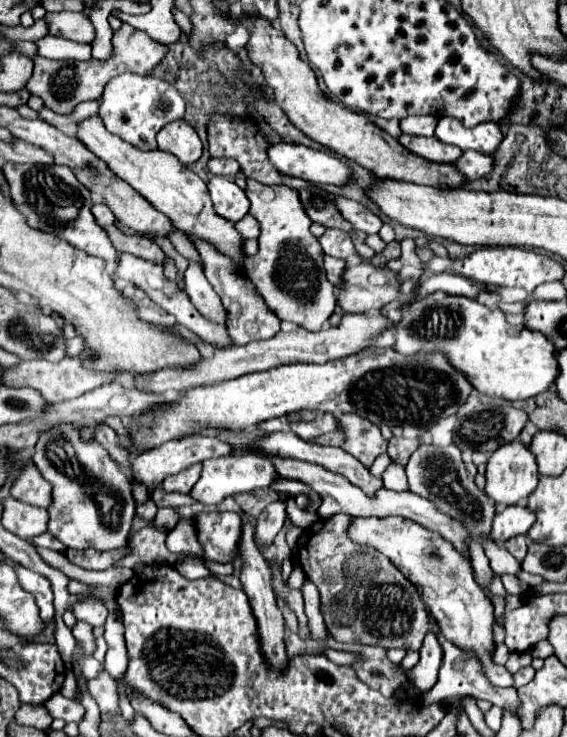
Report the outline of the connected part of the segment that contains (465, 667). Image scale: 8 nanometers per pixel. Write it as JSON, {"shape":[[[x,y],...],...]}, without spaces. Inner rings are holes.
{"shape":[[[431,619],[431,625],[433,625],[433,633],[439,635],[439,641],[443,645],[443,665],[439,669],[439,681],[435,683],[433,691],[429,691],[427,695],[423,693],[421,695],[421,703],[433,703],[433,701],[441,701],[441,699],[455,699],[455,697],[461,697],[461,695],[473,695],[475,699],[485,699],[485,701],[491,701],[493,705],[501,707],[501,709],[511,709],[519,715],[519,707],[521,707],[521,701],[519,701],[519,695],[517,691],[509,691],[509,689],[503,689],[503,687],[495,687],[495,685],[489,685],[489,683],[483,683],[483,671],[481,671],[481,665],[479,661],[471,655],[471,653],[465,653],[461,651],[459,647],[455,647],[453,643],[449,643],[439,631],[437,631],[437,625],[433,623]]]}

